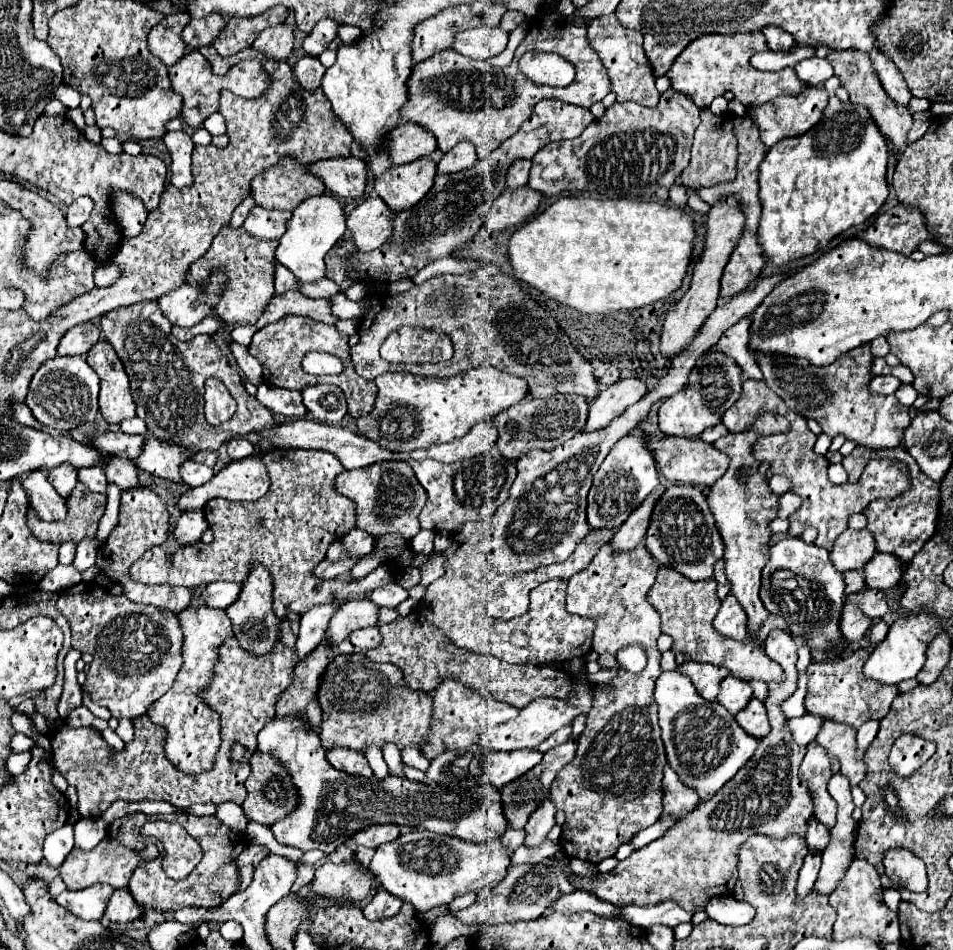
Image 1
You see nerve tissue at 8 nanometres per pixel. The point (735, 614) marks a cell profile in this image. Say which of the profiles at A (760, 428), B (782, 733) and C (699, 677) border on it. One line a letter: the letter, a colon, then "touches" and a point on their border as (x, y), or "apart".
A: touches (743, 609)
B: apart
C: apart

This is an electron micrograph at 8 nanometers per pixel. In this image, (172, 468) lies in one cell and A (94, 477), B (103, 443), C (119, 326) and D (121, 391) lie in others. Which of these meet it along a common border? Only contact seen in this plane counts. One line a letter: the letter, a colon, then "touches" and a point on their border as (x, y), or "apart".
A: apart
B: touches (141, 450)
C: touches (173, 443)
D: apart

